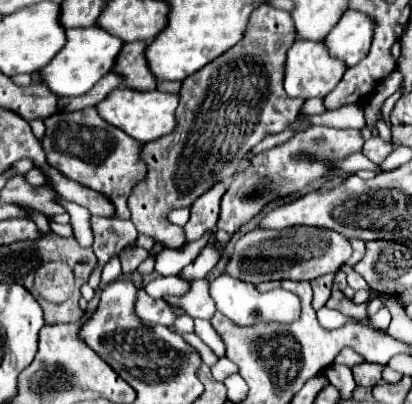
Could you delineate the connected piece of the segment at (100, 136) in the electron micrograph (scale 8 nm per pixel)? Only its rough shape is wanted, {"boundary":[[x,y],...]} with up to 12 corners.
{"boundary":[[96,107],[44,119],[48,163],[130,219],[142,143]]}

